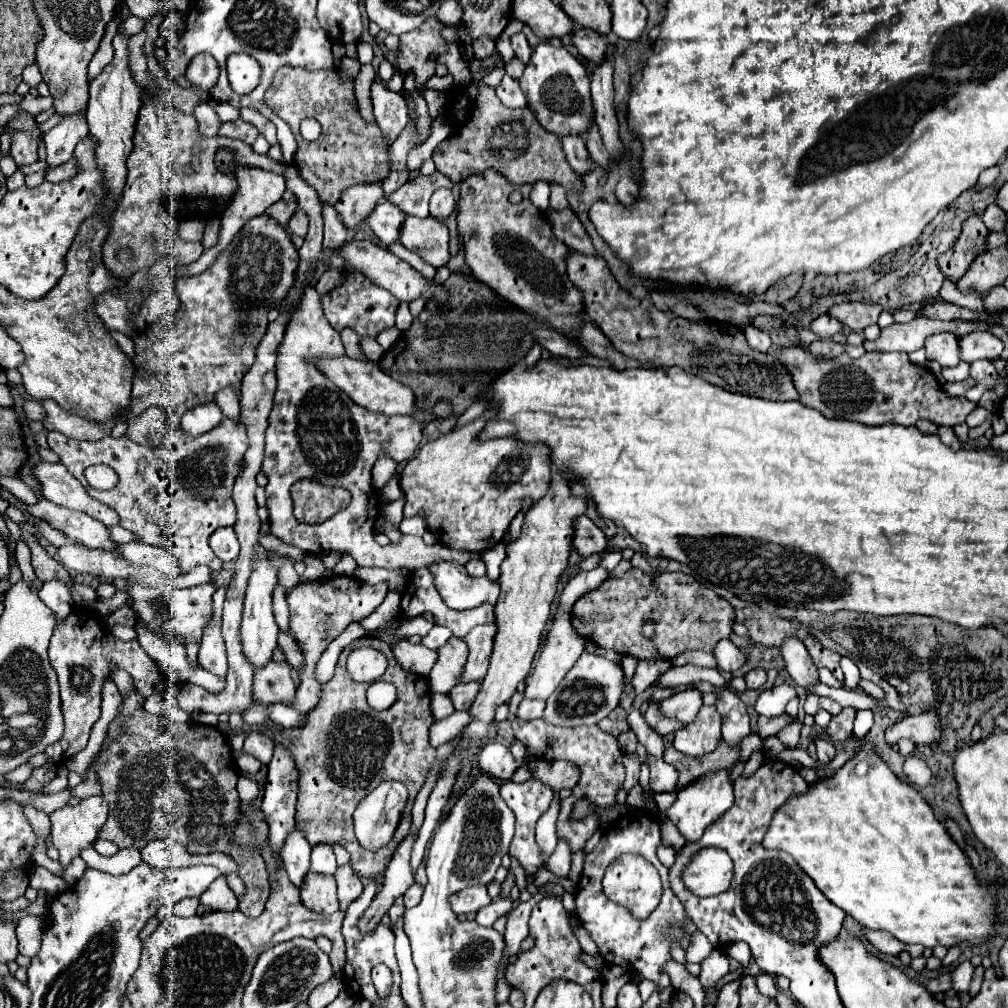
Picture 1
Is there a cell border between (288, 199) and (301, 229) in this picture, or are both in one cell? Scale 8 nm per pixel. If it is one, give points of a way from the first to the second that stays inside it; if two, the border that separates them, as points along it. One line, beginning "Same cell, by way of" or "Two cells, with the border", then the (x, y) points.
Two cells, with the border (284, 229), (286, 225), (289, 223), (289, 220), (293, 217), (293, 214), (298, 209)

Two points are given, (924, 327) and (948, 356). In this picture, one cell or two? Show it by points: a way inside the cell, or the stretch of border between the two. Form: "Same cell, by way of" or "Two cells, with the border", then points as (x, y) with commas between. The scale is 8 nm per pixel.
Two cells, with the border (924, 347), (925, 340), (929, 336), (931, 336), (931, 334), (952, 332), (953, 334), (956, 334), (958, 337)

